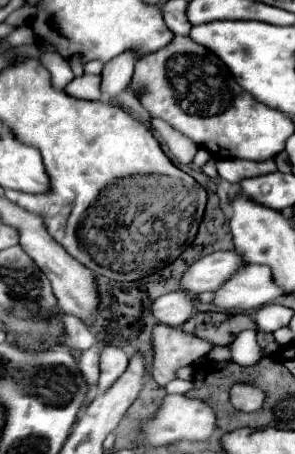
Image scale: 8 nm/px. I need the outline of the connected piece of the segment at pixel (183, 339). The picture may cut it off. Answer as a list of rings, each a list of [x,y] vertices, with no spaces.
[[[163,323],[153,329],[153,347],[153,379],[159,385],[167,385],[169,381],[173,381],[177,377],[177,369],[195,363],[209,351],[211,353],[207,357],[213,361],[231,361],[229,345],[213,347],[213,343],[199,339],[197,335],[189,335],[181,331],[181,327],[169,327]]]

